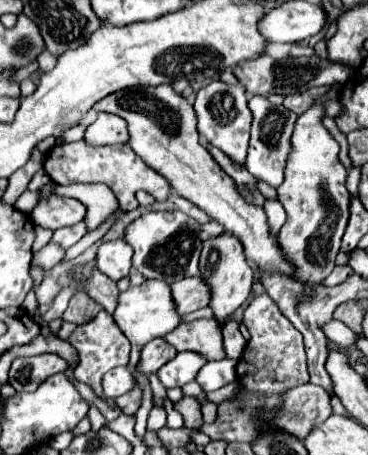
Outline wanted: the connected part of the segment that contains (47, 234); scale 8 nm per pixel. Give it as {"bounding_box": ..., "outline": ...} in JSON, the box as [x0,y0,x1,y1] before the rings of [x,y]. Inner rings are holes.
{"bounding_box":[33,226,53,252],"outline":[[[37,226],[37,238],[35,238],[35,244],[33,244],[33,252],[39,252],[41,248],[45,248],[53,238],[53,232],[51,230],[45,230],[45,228],[39,228]]]}

